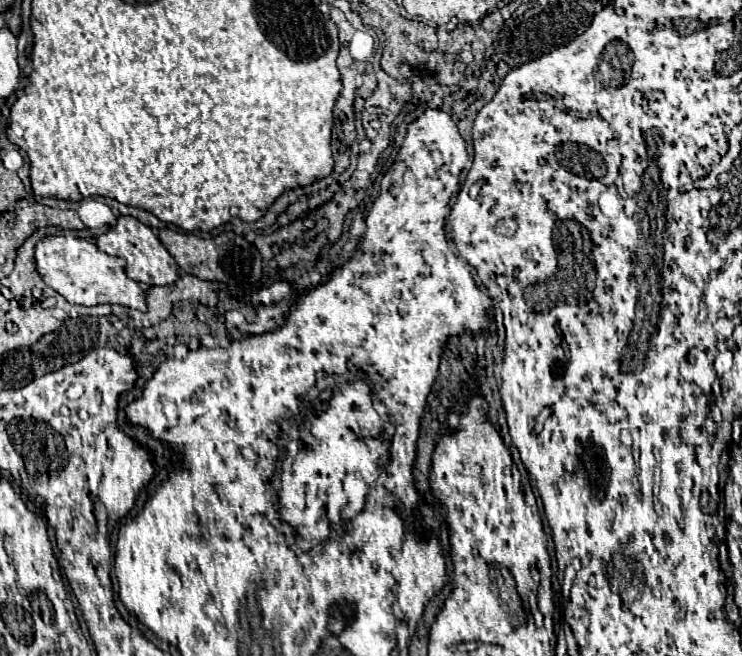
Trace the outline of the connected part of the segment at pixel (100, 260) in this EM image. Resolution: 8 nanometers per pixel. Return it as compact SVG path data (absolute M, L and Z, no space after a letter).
M51 235L37 243L35 249L37 271L43 281L53 287L59 295L63 295L69 303L75 305L123 305L129 309L147 311L145 305L145 291L139 287L137 281L129 279L125 273L125 261L119 257L111 257L95 243L87 239L79 239L73 235Z

